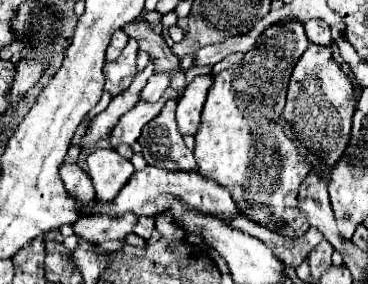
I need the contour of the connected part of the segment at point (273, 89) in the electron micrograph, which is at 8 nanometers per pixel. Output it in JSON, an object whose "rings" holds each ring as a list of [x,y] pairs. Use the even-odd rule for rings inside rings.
{"rings":[[[272,25],[264,31],[240,65],[232,65],[214,77],[200,129],[194,135],[198,173],[230,189],[234,203],[250,221],[262,223],[284,237],[302,237],[310,227],[296,197],[312,161],[300,155],[296,143],[284,135],[280,125],[292,69],[308,45],[302,25]]]}

